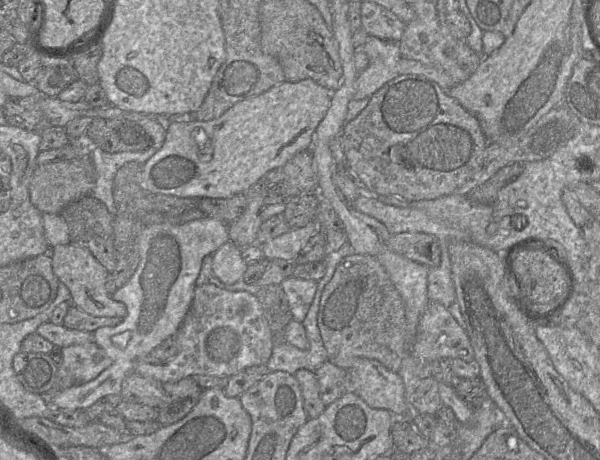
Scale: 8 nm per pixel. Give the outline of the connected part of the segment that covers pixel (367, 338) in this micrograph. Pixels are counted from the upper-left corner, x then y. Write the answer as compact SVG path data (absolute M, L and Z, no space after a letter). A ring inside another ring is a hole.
M353 254L343 258L321 295L317 316L328 361L350 370L357 360L375 359L393 372L398 372L407 352L404 303L382 264L371 255Z

